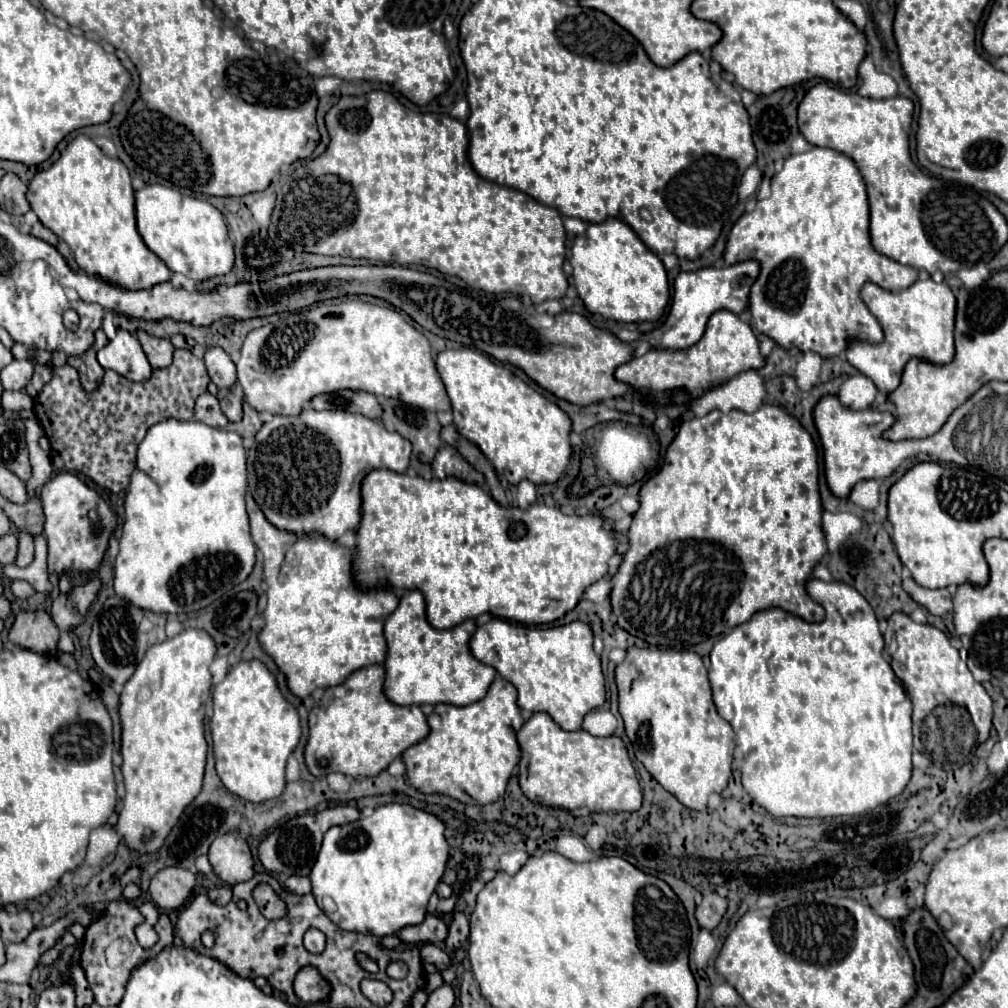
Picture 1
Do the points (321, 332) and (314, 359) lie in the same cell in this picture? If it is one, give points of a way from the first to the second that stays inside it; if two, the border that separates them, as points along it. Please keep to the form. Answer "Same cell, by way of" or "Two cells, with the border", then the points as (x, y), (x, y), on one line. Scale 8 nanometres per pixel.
Same cell, by way of (313, 346)

